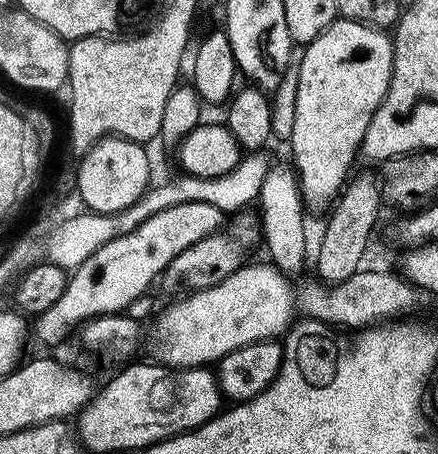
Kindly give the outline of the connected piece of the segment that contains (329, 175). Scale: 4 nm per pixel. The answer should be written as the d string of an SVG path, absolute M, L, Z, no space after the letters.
M337 17L303 50L304 55L298 60L300 75L295 96L293 133L288 147L292 150L292 166L299 180L305 207L309 211L326 210L343 185L344 176L361 149L372 115L380 109L380 103L388 91L388 82L392 78L392 40L381 27Z

